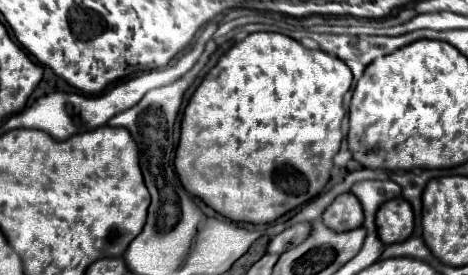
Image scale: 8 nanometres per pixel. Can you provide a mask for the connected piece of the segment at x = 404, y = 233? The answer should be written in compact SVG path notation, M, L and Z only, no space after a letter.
M397 197L377 211L377 233L385 245L407 241L415 229L415 217L409 201Z

